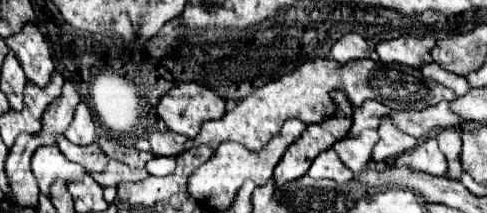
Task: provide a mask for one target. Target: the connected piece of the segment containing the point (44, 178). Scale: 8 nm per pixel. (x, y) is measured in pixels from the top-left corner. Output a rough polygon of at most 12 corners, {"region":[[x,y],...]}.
{"region":[[41,146],[31,158],[43,194],[55,178],[77,180],[83,168],[59,148]]}

